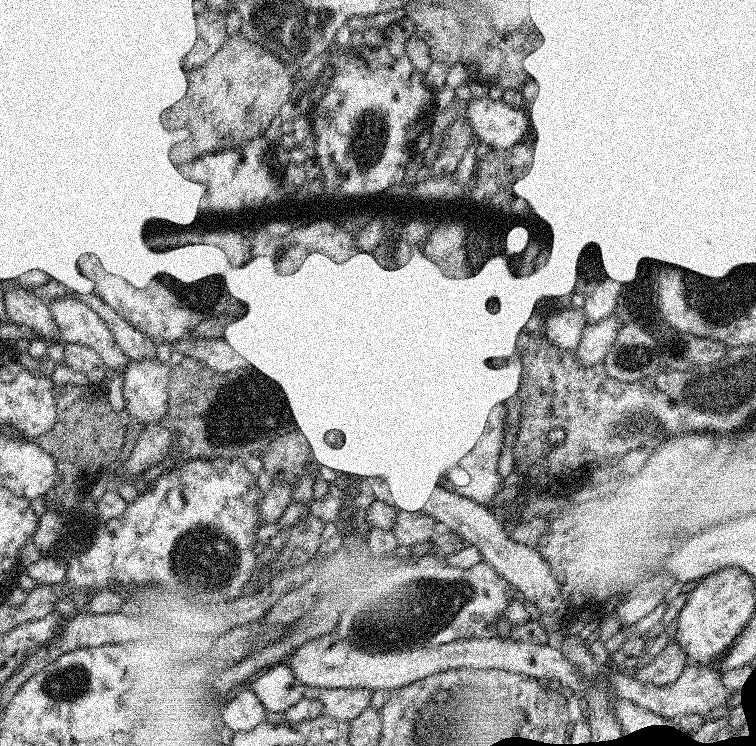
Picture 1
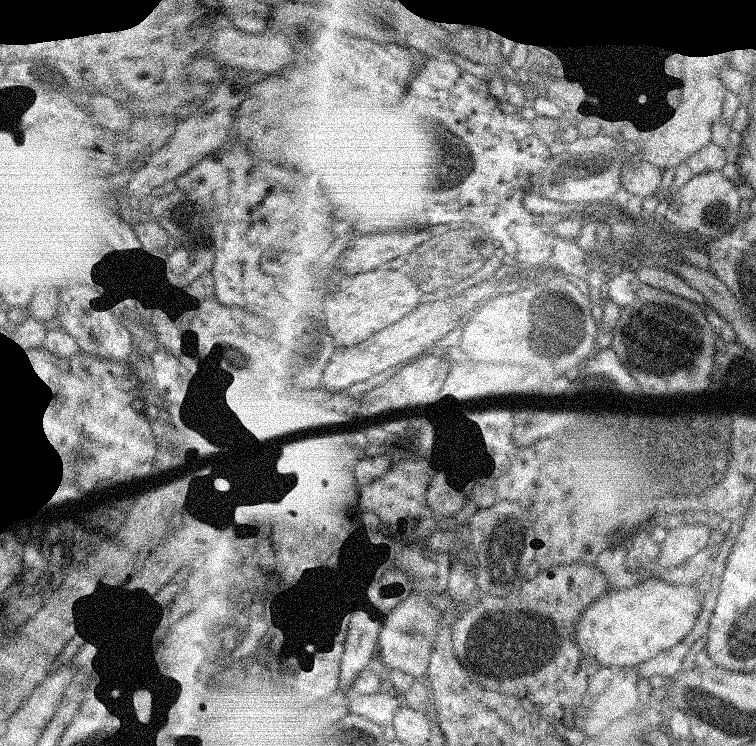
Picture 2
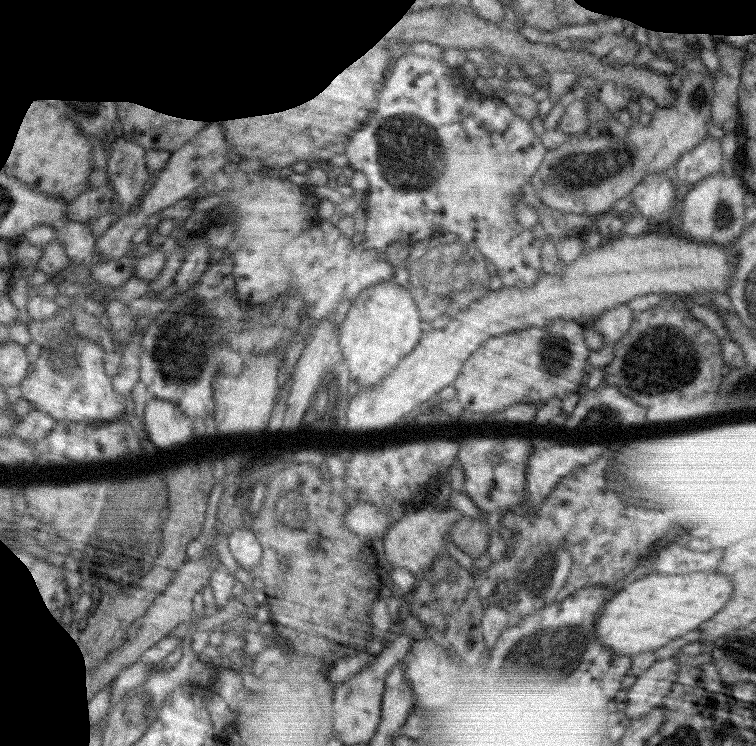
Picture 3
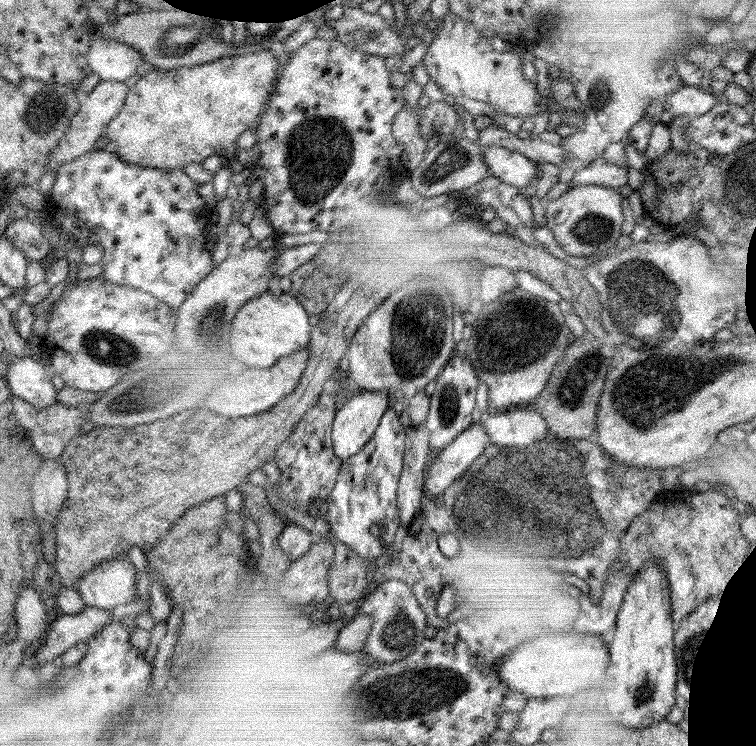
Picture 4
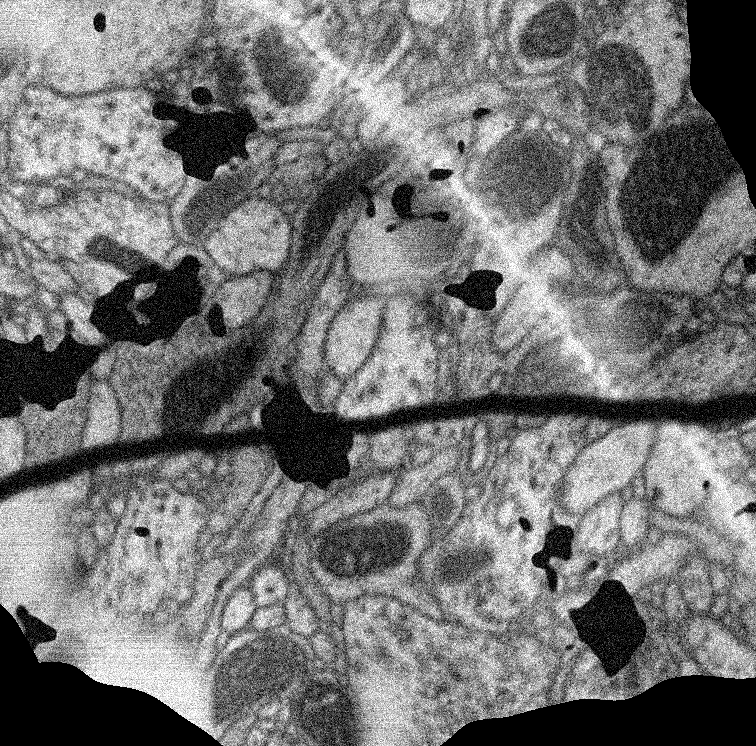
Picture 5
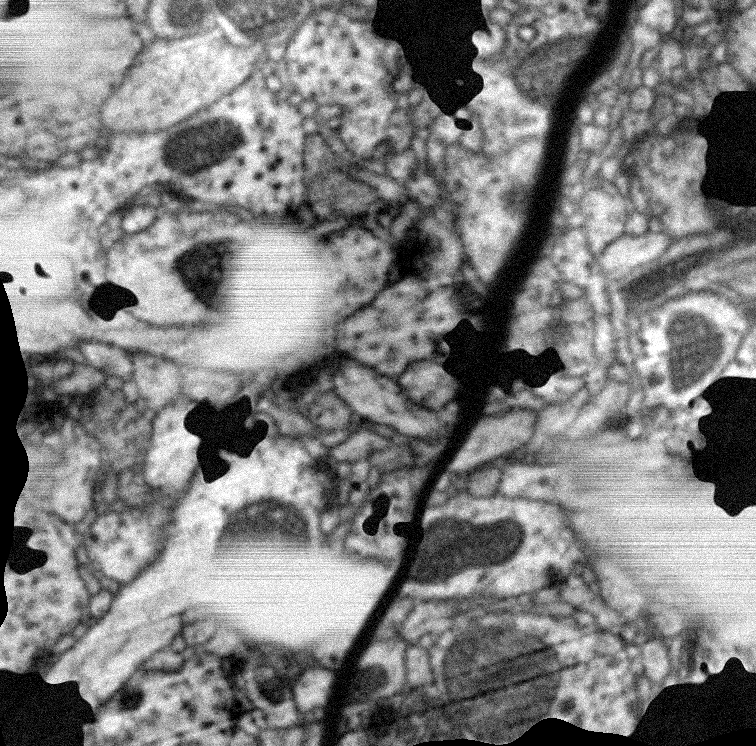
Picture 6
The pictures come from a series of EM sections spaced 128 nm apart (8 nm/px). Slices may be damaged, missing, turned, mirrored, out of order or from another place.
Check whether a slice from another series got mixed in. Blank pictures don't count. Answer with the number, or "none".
none

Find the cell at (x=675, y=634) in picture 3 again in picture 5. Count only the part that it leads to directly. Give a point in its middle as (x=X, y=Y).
(x=612, y=461)

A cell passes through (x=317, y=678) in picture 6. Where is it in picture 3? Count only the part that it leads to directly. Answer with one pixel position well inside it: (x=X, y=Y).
(x=357, y=707)

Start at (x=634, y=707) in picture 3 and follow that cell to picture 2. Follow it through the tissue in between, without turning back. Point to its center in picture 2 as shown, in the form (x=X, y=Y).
(x=621, y=696)

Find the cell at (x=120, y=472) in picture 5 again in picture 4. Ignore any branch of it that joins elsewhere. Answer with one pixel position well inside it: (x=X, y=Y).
(x=115, y=583)

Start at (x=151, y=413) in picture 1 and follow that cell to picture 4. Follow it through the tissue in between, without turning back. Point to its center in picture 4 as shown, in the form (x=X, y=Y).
(x=28, y=381)

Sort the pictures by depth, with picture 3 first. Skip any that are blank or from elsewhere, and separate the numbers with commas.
3, 2, 4, 5, 1, 6

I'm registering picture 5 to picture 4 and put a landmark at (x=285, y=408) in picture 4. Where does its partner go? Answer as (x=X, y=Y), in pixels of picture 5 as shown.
(x=273, y=319)

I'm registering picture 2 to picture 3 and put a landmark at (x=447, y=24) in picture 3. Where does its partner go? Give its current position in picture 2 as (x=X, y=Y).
(x=484, y=47)

